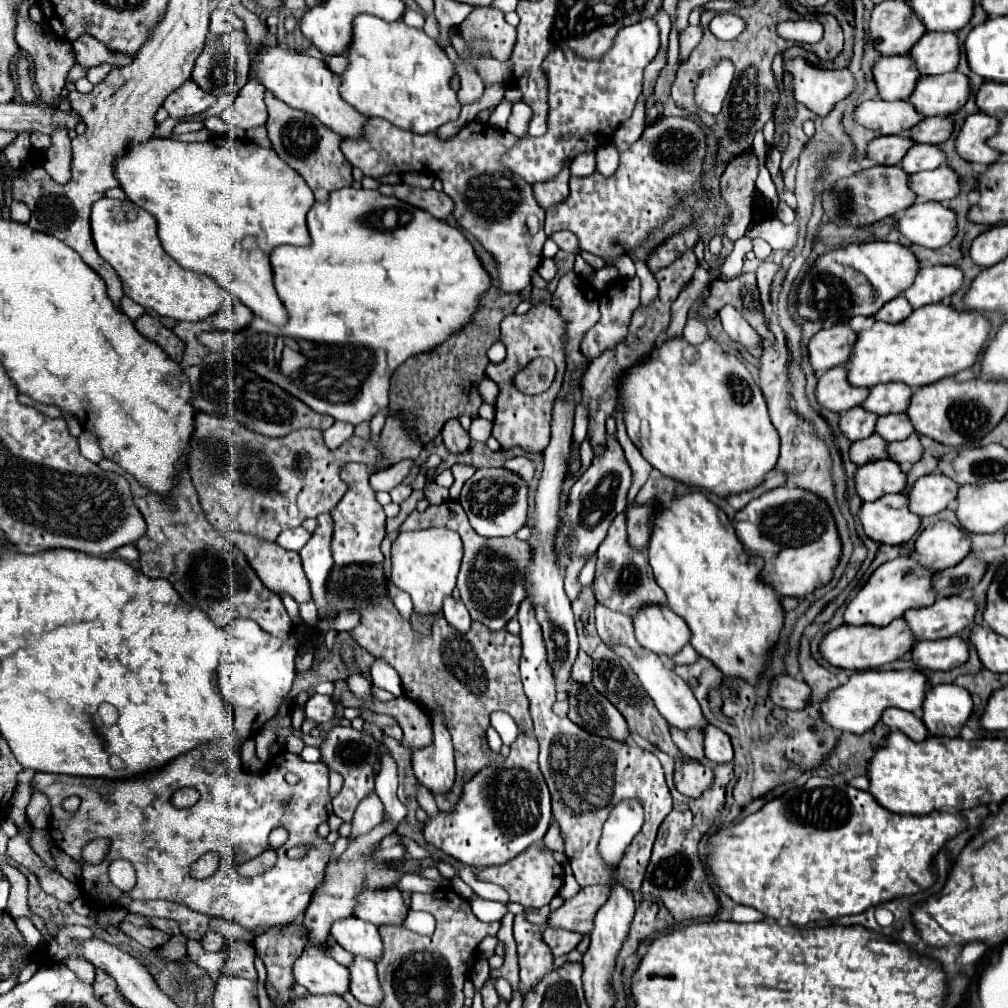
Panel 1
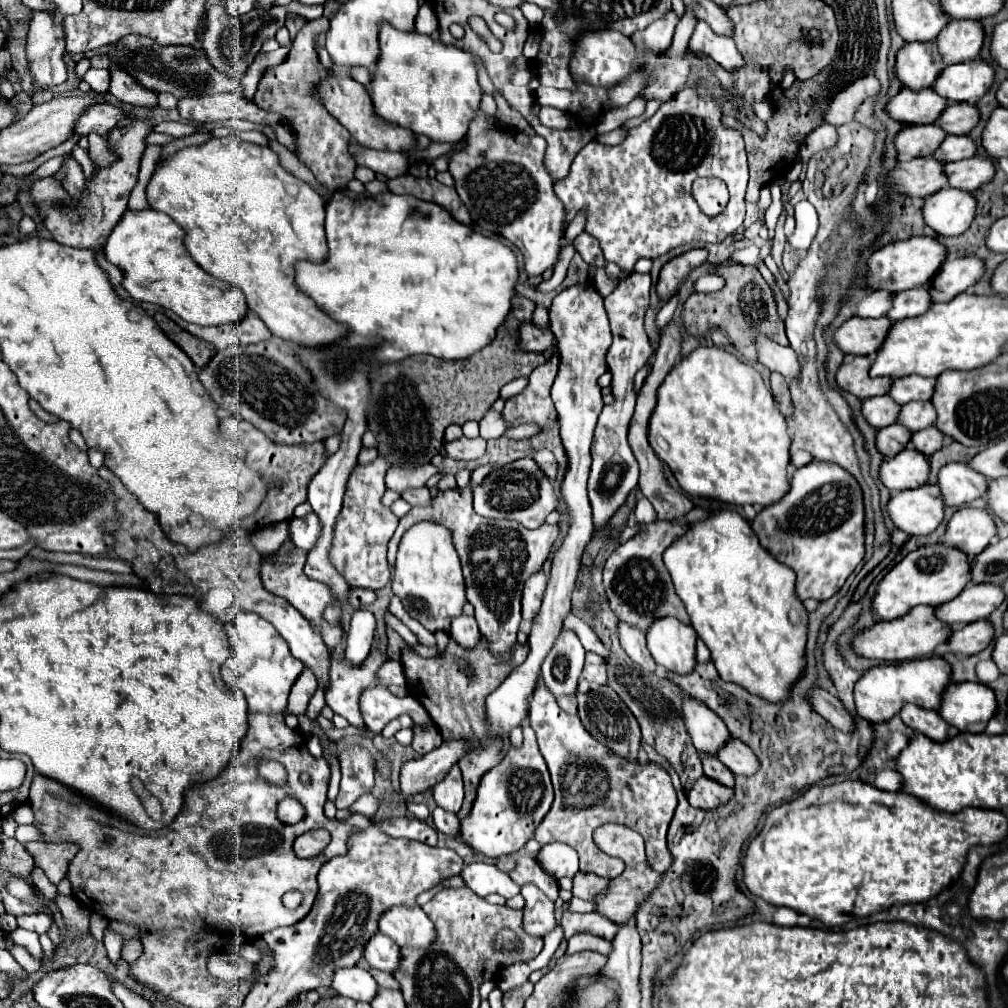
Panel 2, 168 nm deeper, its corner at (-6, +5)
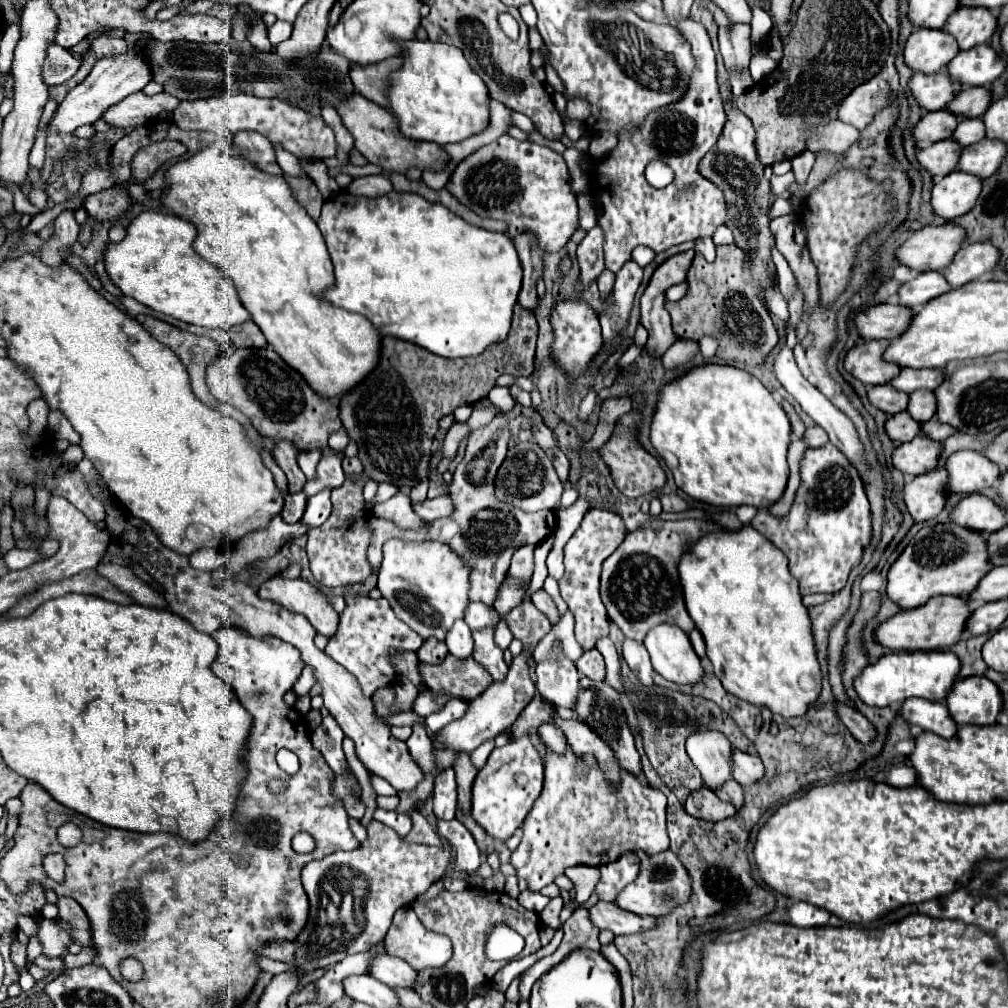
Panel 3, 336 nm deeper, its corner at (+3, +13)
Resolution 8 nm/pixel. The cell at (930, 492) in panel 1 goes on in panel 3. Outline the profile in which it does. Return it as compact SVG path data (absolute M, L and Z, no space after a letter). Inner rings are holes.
M972 450L954 452L946 460L946 472L950 494L982 492L1000 476L1000 468L996 464L988 462L988 458L982 458L980 452Z

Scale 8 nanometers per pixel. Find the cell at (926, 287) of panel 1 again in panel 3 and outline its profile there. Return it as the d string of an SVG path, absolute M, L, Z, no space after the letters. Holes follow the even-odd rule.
M974 242L970 246L962 246L954 260L942 270L946 282L952 288L958 288L986 272L990 272L1000 258L1000 252L990 242Z

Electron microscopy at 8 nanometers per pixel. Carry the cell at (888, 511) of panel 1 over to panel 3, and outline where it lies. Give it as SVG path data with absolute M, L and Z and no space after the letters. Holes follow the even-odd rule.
M944 468L920 474L904 484L902 500L916 524L936 518L942 512L948 496L946 484L948 476L944 474Z

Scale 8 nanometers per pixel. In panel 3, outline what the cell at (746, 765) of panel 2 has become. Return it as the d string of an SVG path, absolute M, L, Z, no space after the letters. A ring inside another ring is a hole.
M738 748L732 750L732 776L738 784L742 784L742 786L752 784L752 782L760 780L762 774L764 774L764 764L758 756L752 756Z

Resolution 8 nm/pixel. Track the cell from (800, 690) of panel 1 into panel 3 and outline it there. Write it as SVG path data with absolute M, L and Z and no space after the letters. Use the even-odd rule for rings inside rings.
M836 702L836 714L858 742L872 742L876 732L872 728L872 724L858 710L850 708L844 702Z

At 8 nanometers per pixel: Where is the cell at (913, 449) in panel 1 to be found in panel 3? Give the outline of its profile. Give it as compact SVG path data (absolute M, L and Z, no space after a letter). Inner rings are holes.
M934 416L934 418L930 418L928 422L922 422L922 424L920 424L920 436L926 436L926 438L936 440L936 442L946 440L952 432L954 432L954 430L952 430L952 426L948 426L948 424L940 422L936 416Z

